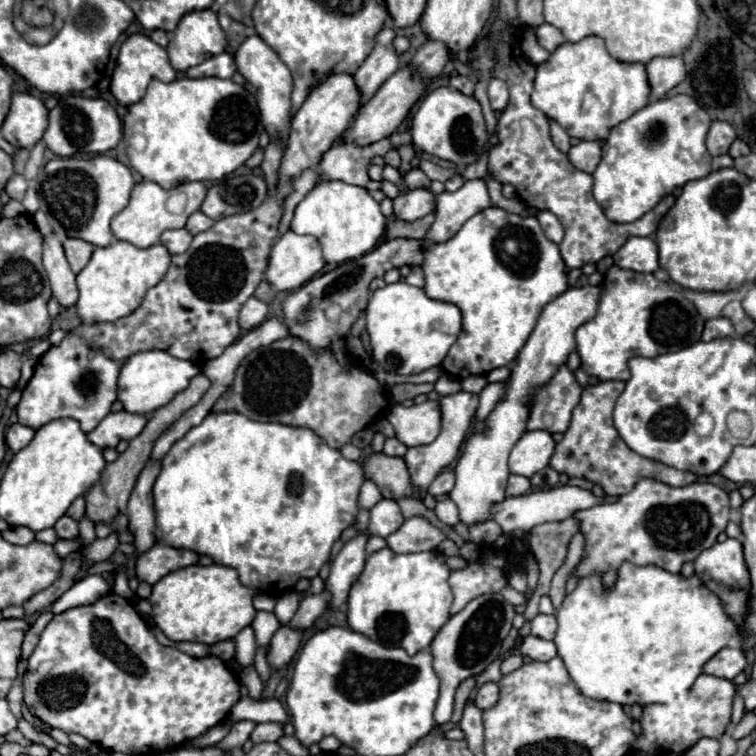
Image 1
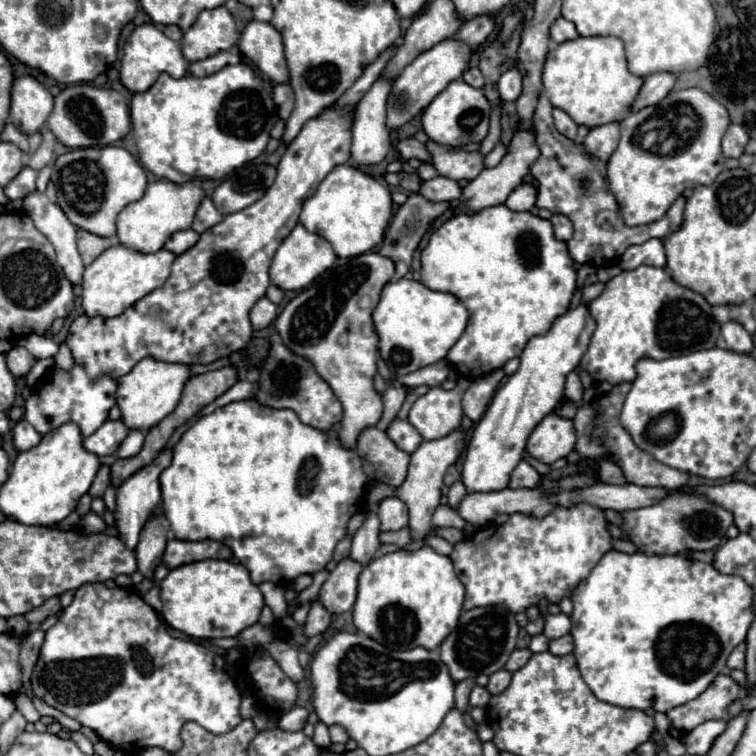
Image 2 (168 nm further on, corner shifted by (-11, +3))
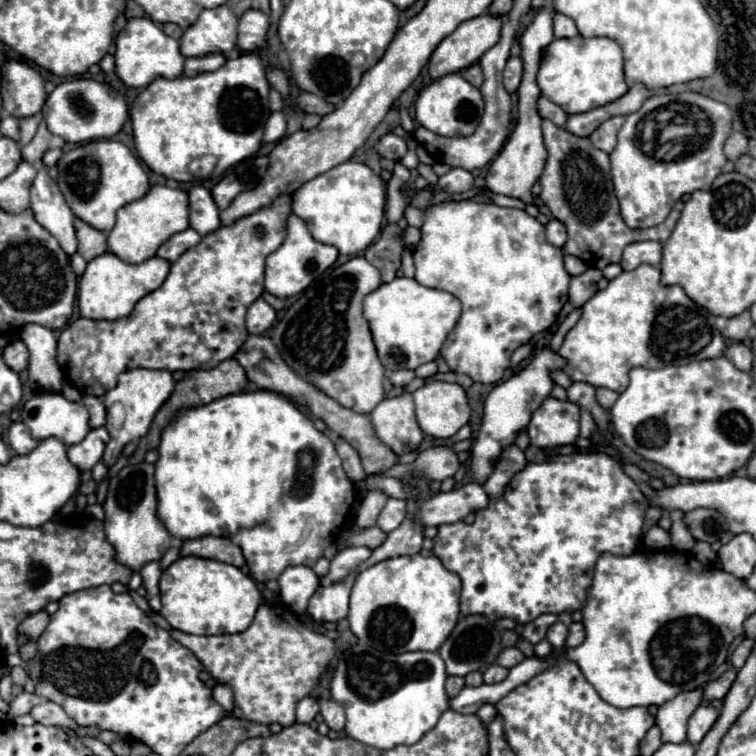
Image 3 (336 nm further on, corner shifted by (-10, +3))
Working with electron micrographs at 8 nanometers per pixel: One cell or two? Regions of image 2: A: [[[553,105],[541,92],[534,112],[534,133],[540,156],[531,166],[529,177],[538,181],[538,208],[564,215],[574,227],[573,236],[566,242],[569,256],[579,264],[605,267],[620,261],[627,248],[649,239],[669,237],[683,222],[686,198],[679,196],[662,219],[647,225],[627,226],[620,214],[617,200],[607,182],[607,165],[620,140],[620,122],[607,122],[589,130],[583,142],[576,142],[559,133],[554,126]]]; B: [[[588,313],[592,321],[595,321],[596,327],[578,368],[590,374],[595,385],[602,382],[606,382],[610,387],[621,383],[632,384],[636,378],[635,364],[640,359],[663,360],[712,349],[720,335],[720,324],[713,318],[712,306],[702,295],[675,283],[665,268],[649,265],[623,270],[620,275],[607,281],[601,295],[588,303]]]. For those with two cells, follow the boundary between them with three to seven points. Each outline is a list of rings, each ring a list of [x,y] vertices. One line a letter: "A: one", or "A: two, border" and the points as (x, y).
A: two, border (582, 142), (583, 147), (588, 152), (605, 162)
B: one

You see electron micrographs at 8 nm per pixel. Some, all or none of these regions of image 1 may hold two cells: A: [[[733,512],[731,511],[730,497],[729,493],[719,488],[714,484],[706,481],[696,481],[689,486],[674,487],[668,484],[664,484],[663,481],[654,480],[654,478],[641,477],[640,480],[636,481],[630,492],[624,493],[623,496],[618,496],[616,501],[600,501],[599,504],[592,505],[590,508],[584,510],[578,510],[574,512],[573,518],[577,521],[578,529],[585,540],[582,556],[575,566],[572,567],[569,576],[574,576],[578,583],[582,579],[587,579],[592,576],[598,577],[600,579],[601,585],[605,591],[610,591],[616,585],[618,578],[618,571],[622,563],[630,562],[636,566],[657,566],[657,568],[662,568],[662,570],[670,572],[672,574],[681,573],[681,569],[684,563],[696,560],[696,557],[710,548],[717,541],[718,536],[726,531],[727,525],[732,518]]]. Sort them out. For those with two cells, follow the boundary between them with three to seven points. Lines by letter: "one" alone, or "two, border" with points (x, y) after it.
A: one

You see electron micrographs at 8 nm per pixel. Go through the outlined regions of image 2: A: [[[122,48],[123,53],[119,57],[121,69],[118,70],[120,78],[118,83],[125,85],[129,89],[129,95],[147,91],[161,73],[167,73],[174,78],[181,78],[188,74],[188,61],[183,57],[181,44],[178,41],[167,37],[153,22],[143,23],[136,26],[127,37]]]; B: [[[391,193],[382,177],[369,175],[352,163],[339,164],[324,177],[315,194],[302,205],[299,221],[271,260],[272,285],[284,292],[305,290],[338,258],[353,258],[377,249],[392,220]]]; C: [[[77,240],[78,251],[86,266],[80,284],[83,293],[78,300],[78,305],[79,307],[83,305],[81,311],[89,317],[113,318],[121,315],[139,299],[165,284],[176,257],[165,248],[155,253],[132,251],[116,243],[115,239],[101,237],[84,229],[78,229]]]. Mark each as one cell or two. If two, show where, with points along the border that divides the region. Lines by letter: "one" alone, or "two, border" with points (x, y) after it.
A: one
B: two, border (298, 223), (300, 222), (309, 231), (322, 236), (332, 246), (338, 257)
C: two, border (115, 243), (100, 253), (85, 265)

